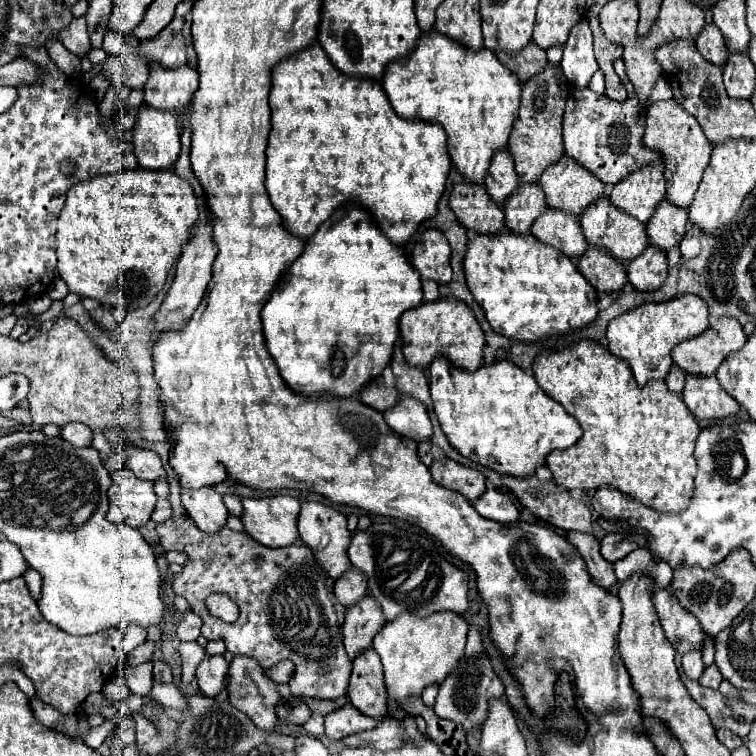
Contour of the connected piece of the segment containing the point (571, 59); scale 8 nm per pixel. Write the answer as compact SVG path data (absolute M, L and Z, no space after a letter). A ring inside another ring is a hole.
M581 20L571 30L567 44L563 46L561 70L575 88L587 88L591 76L597 72L597 60L593 56L593 36L587 20Z

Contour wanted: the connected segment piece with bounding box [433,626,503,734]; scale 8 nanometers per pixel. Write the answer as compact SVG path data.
M471 626L469 634L467 634L465 656L461 658L455 674L451 674L439 686L439 694L437 694L433 710L439 718L447 718L447 720L453 720L453 722L461 724L465 734L467 734L469 730L481 730L483 722L487 720L489 700L501 698L501 696L503 696L503 684L497 678L497 674L493 672L491 660L485 654L485 648L483 648L483 642L481 642L481 632L479 632L477 626Z

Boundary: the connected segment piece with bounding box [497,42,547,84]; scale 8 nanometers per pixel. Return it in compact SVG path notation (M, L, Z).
M535 42L523 48L517 56L511 56L507 52L497 52L497 58L503 66L507 66L519 78L521 84L525 84L529 76L537 76L537 72L541 72L541 68L545 68L547 64L545 50L539 48Z

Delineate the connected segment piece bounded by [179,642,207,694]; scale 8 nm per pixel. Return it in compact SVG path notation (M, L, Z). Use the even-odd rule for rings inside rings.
M181 642L179 652L181 652L181 660L183 660L183 674L181 674L183 692L185 694L197 694L197 686L193 684L195 668L207 654L197 642Z

